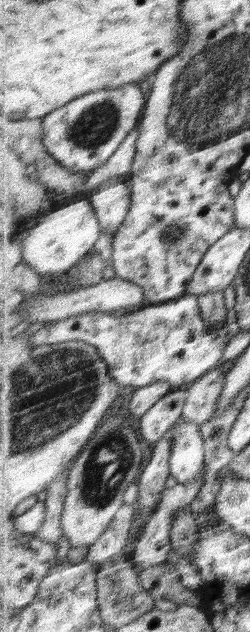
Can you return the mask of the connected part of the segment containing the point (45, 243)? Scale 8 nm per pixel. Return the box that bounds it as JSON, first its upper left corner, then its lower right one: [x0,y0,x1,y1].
[20,199,103,278]

